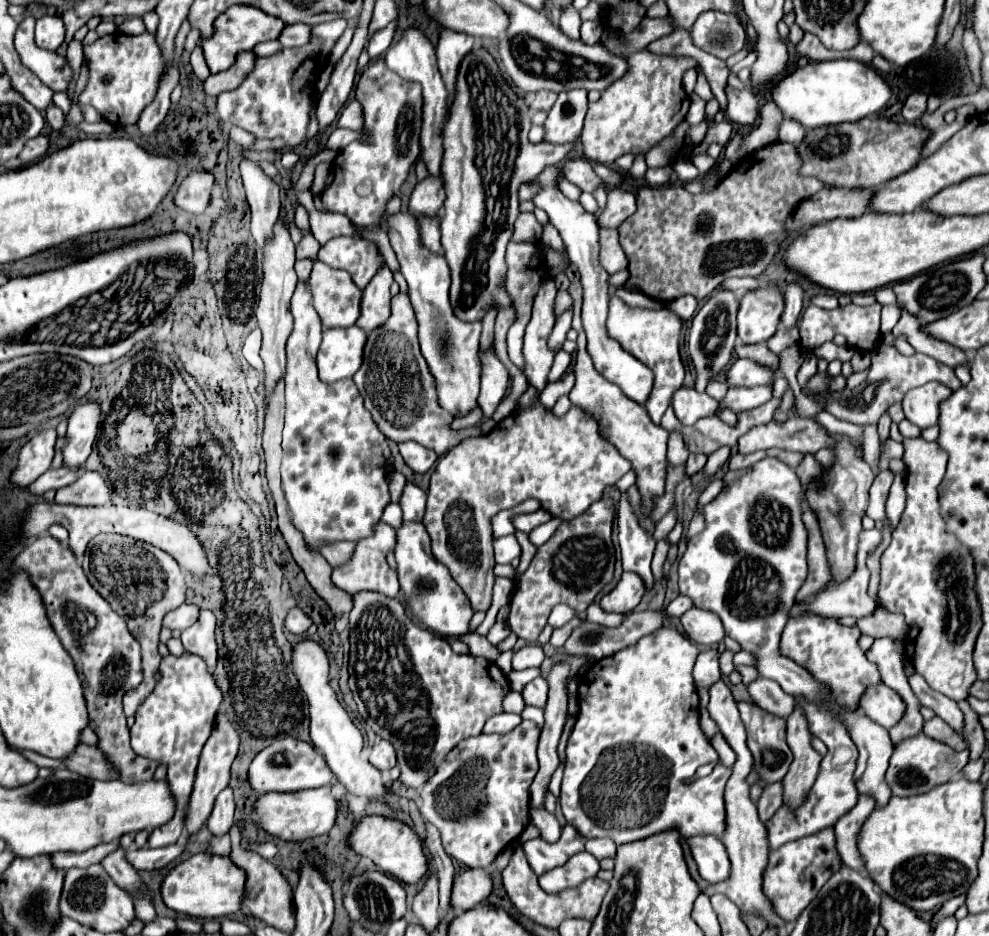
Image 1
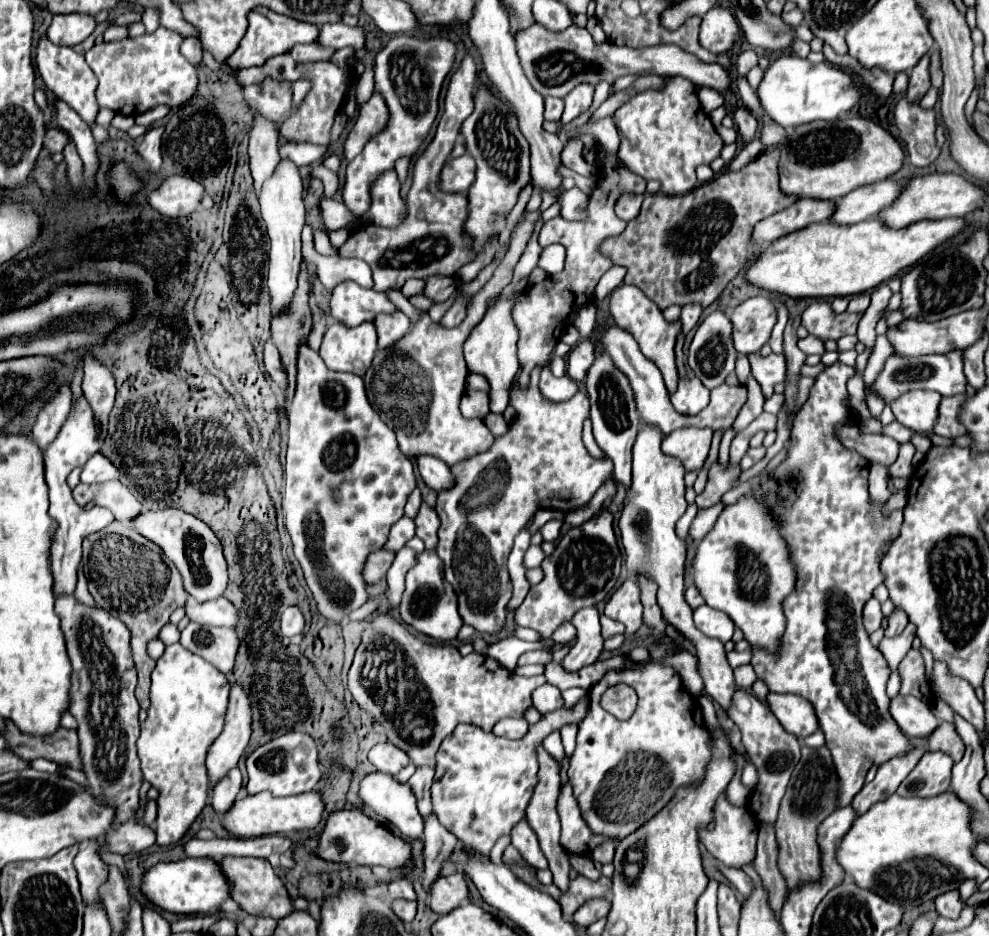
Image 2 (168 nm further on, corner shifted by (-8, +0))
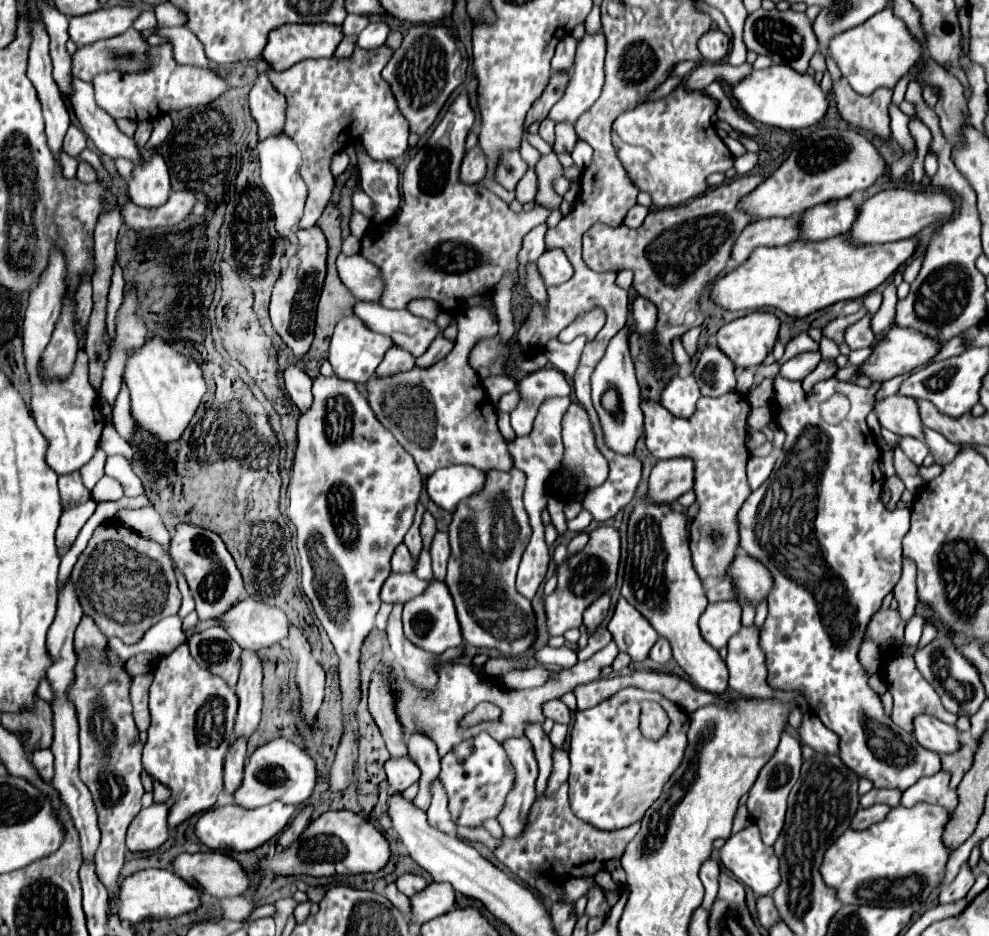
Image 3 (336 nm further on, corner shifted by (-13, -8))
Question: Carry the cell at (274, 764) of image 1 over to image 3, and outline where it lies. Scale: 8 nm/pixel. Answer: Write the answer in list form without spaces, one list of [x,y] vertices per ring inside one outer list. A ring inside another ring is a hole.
[[[275,738],[259,746],[253,752],[253,756],[247,760],[243,784],[235,792],[235,804],[249,810],[271,804],[275,800],[283,804],[299,806],[313,794],[315,784],[317,784],[317,768],[311,756],[303,748],[295,746],[293,742],[285,738]]]

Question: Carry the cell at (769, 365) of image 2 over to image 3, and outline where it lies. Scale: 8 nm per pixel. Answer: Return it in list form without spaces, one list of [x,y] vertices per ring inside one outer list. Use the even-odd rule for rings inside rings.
[[[805,352],[799,354],[795,358],[791,358],[789,362],[785,362],[779,370],[781,378],[787,380],[803,380],[811,370],[815,370],[815,366],[821,362],[821,354],[819,352]]]

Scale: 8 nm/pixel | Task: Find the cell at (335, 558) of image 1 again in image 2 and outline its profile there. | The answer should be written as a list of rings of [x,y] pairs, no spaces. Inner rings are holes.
[[[378,550],[378,552],[370,554],[368,560],[366,560],[366,568],[364,568],[366,580],[368,580],[370,584],[380,582],[380,580],[386,576],[388,568],[392,566],[392,560],[394,560],[394,554],[388,552],[388,550]]]

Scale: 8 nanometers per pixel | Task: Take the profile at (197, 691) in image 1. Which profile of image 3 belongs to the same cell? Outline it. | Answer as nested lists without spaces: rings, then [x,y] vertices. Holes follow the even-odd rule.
[[[187,644],[179,646],[169,656],[157,660],[153,670],[153,684],[149,694],[151,726],[149,738],[143,748],[143,768],[155,780],[171,790],[169,828],[177,828],[193,814],[209,810],[217,802],[217,794],[223,790],[223,758],[233,736],[233,724],[237,716],[237,696],[225,684],[223,678],[201,668],[189,654]]]

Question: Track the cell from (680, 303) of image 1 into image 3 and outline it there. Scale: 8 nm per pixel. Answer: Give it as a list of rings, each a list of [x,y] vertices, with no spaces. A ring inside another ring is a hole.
[[[693,328],[693,330],[685,332],[685,334],[683,334],[683,338],[681,338],[683,348],[685,348],[685,352],[687,352],[689,356],[693,356],[693,354],[697,352],[697,340],[699,340],[699,332],[701,332],[701,328]]]

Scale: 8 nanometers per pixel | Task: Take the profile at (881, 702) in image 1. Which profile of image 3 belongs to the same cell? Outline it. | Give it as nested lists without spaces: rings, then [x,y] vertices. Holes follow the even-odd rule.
[[[917,716],[913,720],[913,734],[923,748],[937,754],[951,754],[959,748],[957,728],[937,720],[935,716]]]

